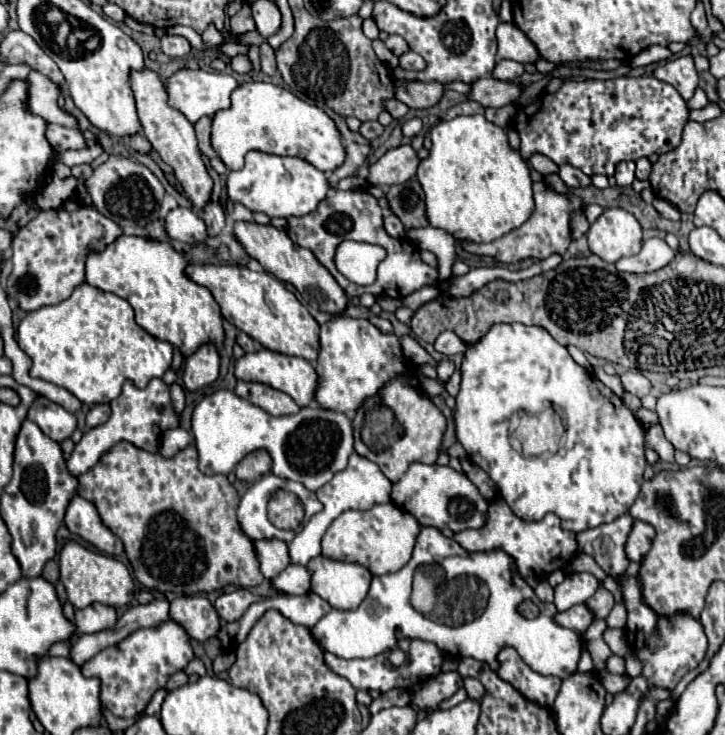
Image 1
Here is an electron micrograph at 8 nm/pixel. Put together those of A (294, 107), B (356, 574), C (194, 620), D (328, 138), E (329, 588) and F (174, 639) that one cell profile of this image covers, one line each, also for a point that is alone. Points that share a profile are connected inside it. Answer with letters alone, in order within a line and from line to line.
A D
B E
C
F

